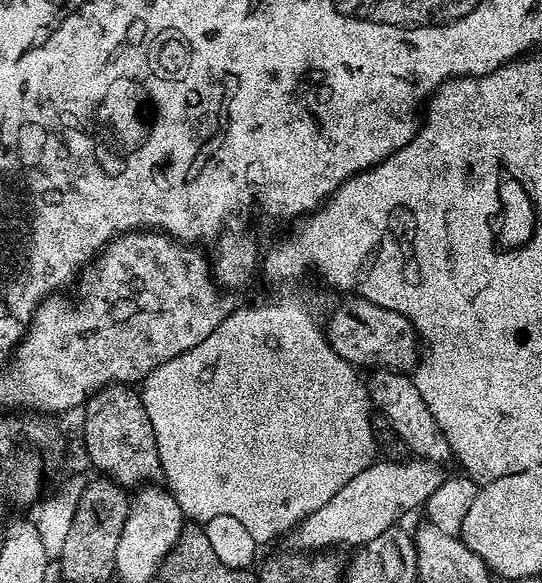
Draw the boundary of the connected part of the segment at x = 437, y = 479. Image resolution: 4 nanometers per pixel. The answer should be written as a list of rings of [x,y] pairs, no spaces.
[[[376,460],[372,462],[369,468],[365,468],[361,472],[357,472],[357,476],[353,476],[353,480],[349,480],[349,484],[345,484],[345,488],[341,488],[341,492],[336,492],[336,494],[328,500],[325,504],[321,504],[311,512],[309,517],[305,521],[299,523],[293,531],[293,537],[295,537],[295,542],[300,551],[303,552],[327,552],[332,548],[339,548],[335,546],[353,546],[352,548],[360,548],[366,545],[367,542],[376,539],[377,536],[381,535],[381,532],[385,532],[386,529],[389,529],[391,526],[396,525],[400,521],[398,519],[402,516],[406,510],[415,510],[422,507],[428,500],[429,496],[433,492],[437,491],[437,488],[441,487],[441,484],[444,482],[445,473],[443,473],[444,467],[438,462],[428,462],[426,460],[410,460],[411,462],[382,462],[382,460]]]

